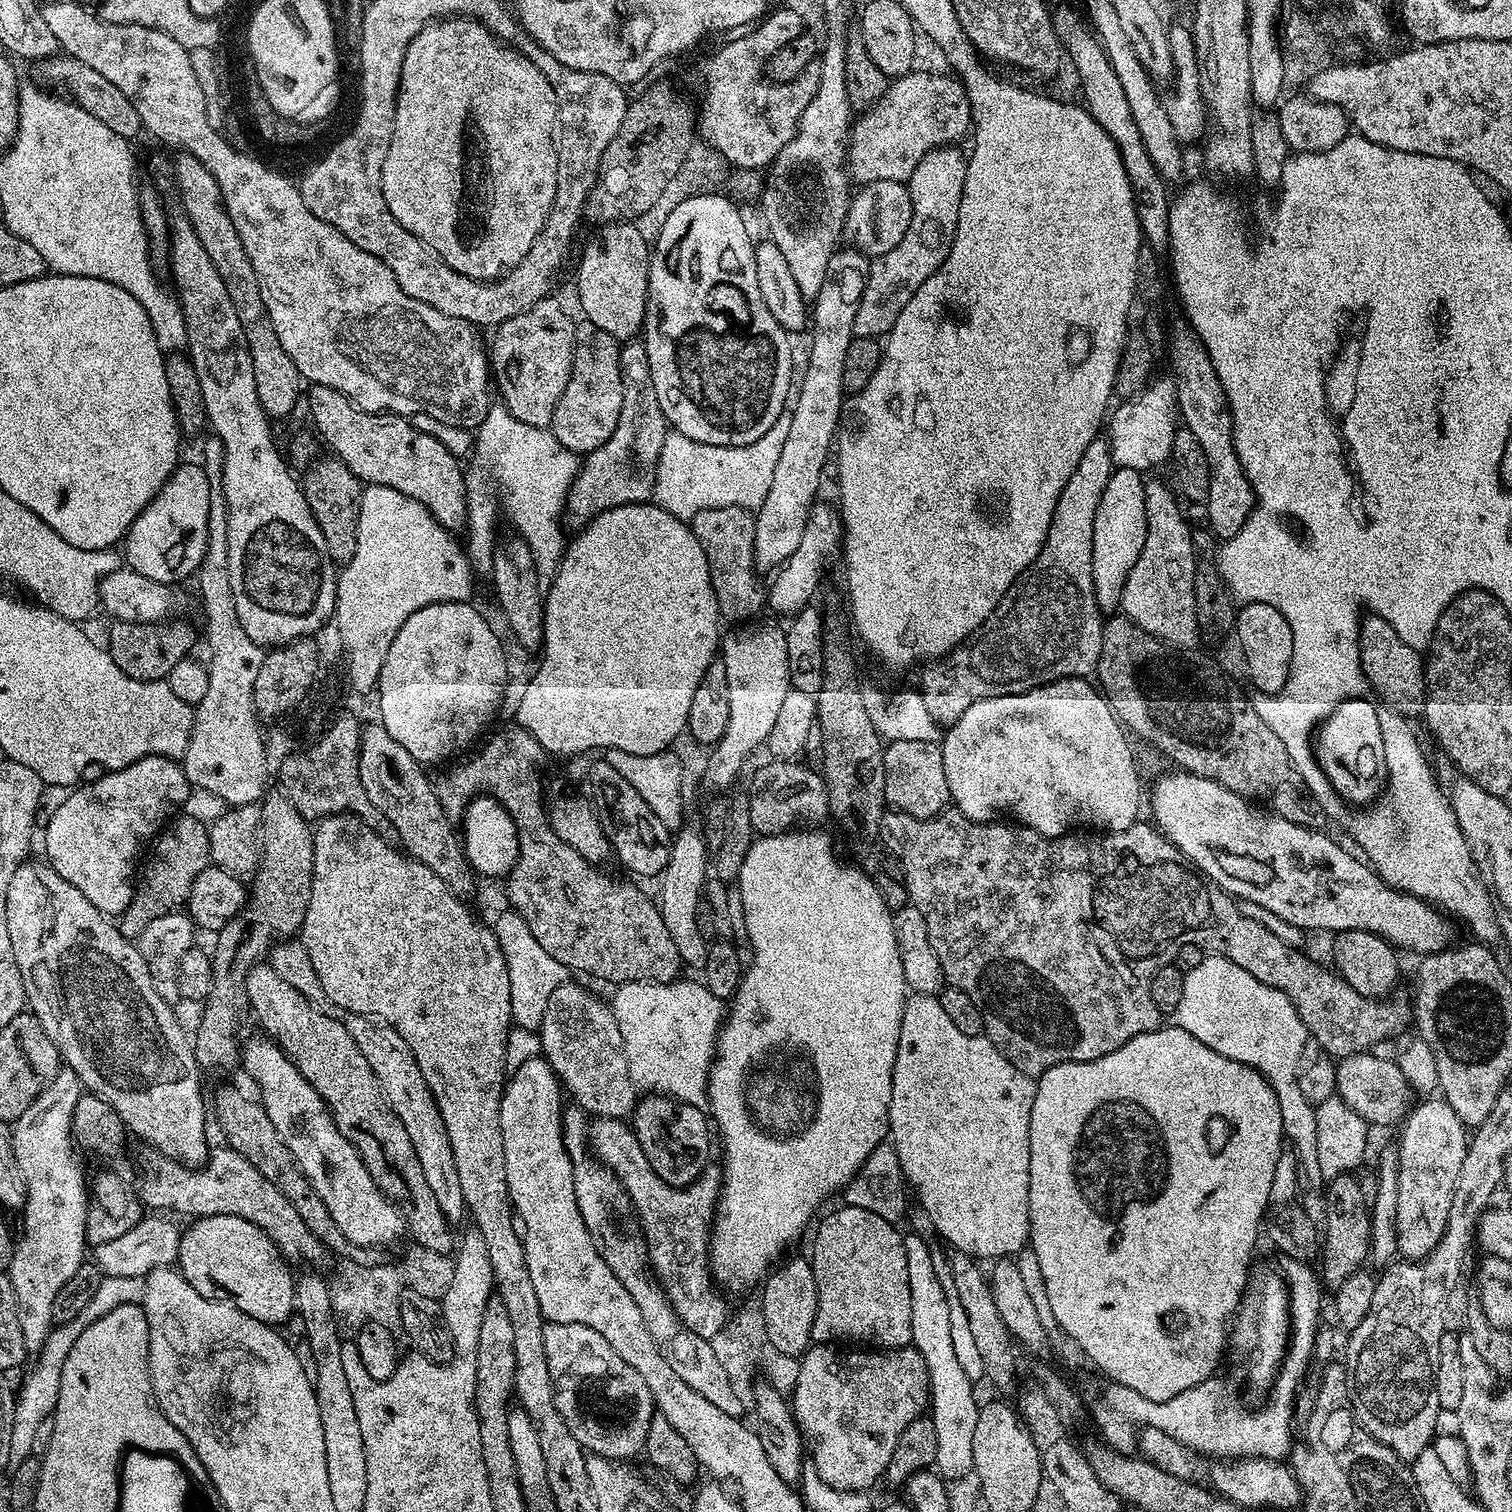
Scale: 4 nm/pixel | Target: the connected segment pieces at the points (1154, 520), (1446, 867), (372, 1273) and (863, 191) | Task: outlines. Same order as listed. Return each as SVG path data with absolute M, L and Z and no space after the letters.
M1149 479L1144 485L1146 490L1146 526L1148 527L1146 546L1142 546L1142 554L1138 554L1138 562L1134 562L1134 570L1130 570L1130 578L1126 578L1120 599L1120 608L1123 615L1135 622L1142 630L1146 630L1151 636L1156 636L1177 650L1192 650L1197 647L1196 640L1198 641L1200 636L1199 624L1195 616L1194 598L1198 558L1196 558L1196 548L1192 545L1193 529L1182 511L1182 504L1177 493L1169 485L1168 488L1160 480Z
M1385 715L1380 722L1384 772L1392 781L1389 784L1387 781L1384 800L1382 796L1371 805L1369 816L1350 821L1348 832L1361 848L1363 859L1388 887L1427 900L1453 921L1461 920L1476 935L1473 937L1477 941L1499 941L1501 934L1496 921L1496 903L1484 884L1482 874L1478 874L1478 866L1474 866L1470 850L1464 846L1462 830L1456 827L1445 791L1438 785L1419 742L1408 730L1404 721L1407 719L1392 716Z
M417 1244L395 1265L342 1263L330 1280L331 1302L341 1335L350 1340L364 1324L379 1324L390 1330L399 1347L407 1347L408 1337L404 1335L399 1315L396 1315L395 1302L399 1301L400 1294L406 1289L414 1289L423 1297L440 1300L452 1282L454 1268L454 1260L449 1255L440 1255Z
M870 182L857 187L854 195L849 199L842 236L857 252L875 258L886 254L886 250L894 250L894 246L902 242L906 230L910 230L911 217L912 207L907 183Z

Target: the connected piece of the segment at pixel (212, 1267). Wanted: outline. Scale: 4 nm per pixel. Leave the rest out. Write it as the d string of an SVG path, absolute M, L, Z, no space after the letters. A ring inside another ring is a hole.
M201 1216L180 1234L176 1255L178 1271L198 1294L211 1300L225 1300L258 1322L280 1326L294 1312L296 1280L289 1261L254 1222L233 1216Z

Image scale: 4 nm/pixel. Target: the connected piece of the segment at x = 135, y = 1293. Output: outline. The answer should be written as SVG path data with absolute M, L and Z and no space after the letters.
M104 1276L100 1281L98 1290L94 1290L94 1295L90 1297L90 1303L75 1318L70 1318L70 1322L56 1324L53 1327L44 1340L44 1345L40 1347L40 1351L35 1353L36 1365L25 1374L20 1388L18 1384L16 1409L14 1410L14 1422L12 1423L12 1441L10 1442L12 1453L31 1453L37 1427L55 1412L58 1390L62 1386L62 1366L66 1366L66 1357L69 1356L70 1350L74 1347L74 1342L78 1342L78 1334L82 1334L82 1330L86 1330L86 1326L98 1322L98 1318L102 1318L102 1314L110 1314L110 1310L114 1310L123 1304L140 1304L143 1298L143 1279Z

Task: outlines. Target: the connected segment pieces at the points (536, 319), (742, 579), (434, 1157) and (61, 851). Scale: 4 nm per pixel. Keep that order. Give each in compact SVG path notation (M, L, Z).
M555 298L539 300L530 310L522 314L514 314L506 322L497 324L491 333L490 340L490 372L494 377L494 388L500 391L503 407L509 414L526 422L526 426L548 428L554 418L554 406L558 406L558 398L562 398L562 390L566 390L566 382L570 382L572 355L574 354L574 330L576 324L568 317L568 312Z
M722 506L721 508L711 508L702 510L690 521L693 535L698 538L701 550L708 559L708 573L710 582L714 586L716 595L716 612L724 615L728 620L734 622L748 622L759 617L760 612L766 608L766 588L760 585L756 559L754 558L754 526L756 525L755 515L749 509L738 508L736 506Z
M336 1008L334 1015L336 1019L344 1021L350 1038L354 1038L358 1050L362 1050L362 1058L366 1058L370 1070L374 1070L374 1078L378 1078L378 1086L382 1090L390 1110L394 1110L394 1114L398 1114L402 1126L406 1126L406 1134L410 1134L410 1142L414 1142L414 1154L418 1154L418 1163L422 1165L422 1175L426 1178L426 1186L430 1186L434 1198L438 1198L438 1206L442 1210L442 1214L449 1224L459 1225L459 1220L465 1219L466 1209L462 1198L462 1182L458 1178L458 1166L454 1166L454 1150L450 1150L450 1138L446 1134L442 1114L434 1102L434 1094L430 1090L422 1070L418 1070L418 1062L414 1058L410 1046L402 1038L402 1034L398 1034L398 1030L391 1028L385 1020L378 1020L374 1016L358 1016L344 1008Z
M162 756L144 757L124 769L105 771L100 775L104 776L89 784L81 783L72 790L77 792L70 793L53 810L52 817L44 828L44 852L48 855L45 856L46 863L55 872L62 874L62 878L66 878L70 886L78 886L78 890L82 890L82 894L86 894L86 898L90 898L90 902L94 902L94 906L98 906L98 910L105 916L116 918L130 906L134 877L138 872L136 859L139 858L144 843L146 848L149 841L161 831L165 821L177 811L175 808L187 802L190 785L183 767L175 759Z

